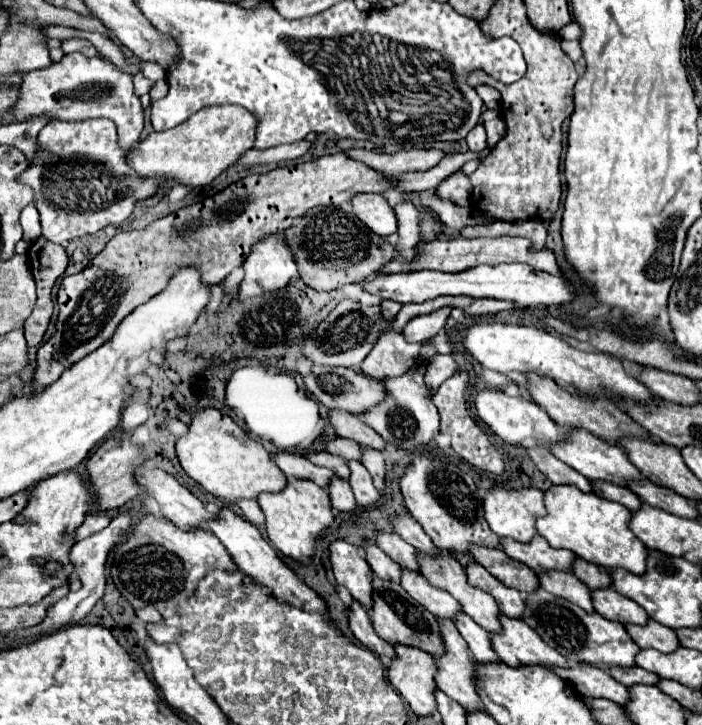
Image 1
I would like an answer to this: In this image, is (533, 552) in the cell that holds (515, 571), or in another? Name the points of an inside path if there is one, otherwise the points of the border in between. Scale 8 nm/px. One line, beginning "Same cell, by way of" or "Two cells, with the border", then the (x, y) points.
Two cells, with the border (500, 548), (507, 556), (510, 556), (513, 560), (523, 562), (525, 566), (528, 566), (538, 575)

